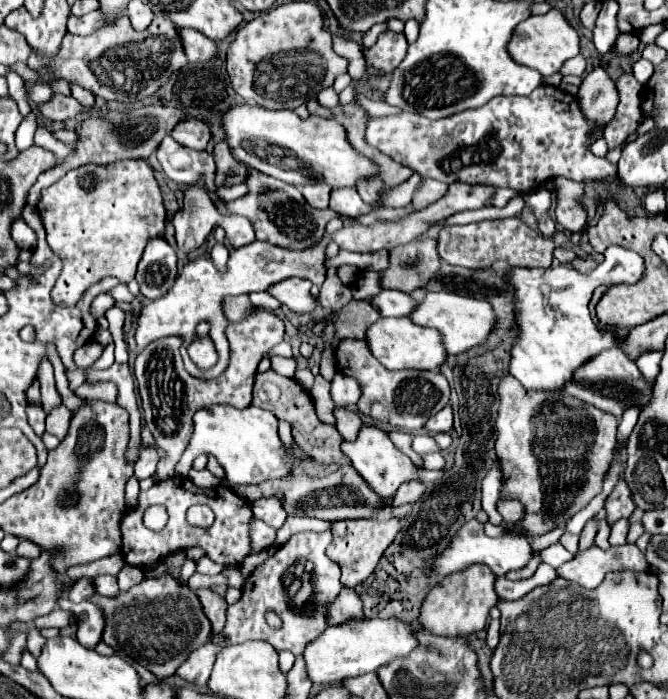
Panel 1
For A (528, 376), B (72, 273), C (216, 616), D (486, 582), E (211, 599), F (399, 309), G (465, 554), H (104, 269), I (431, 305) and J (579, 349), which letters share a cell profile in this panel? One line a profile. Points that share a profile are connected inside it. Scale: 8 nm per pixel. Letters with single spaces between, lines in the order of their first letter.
A J
B H
C E
D
F
G
I

